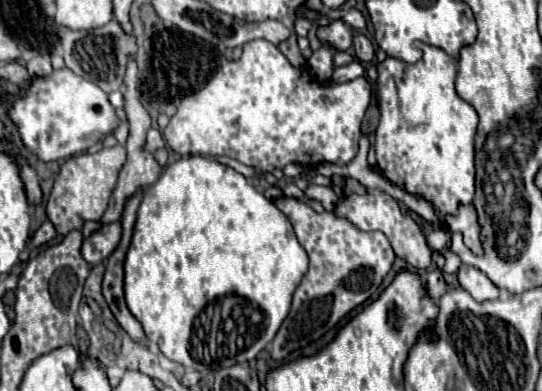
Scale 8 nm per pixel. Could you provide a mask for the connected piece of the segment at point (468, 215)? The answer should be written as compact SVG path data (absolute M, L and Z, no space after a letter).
M460 204L456 214L446 214L444 222L450 232L460 232L464 238L464 244L476 254L482 256L482 226L478 224L478 214L474 204Z

